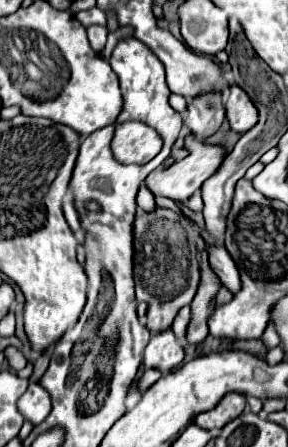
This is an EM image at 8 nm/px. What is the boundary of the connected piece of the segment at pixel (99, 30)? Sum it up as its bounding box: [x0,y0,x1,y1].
[87,25,107,53]

